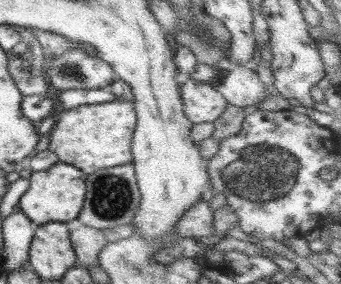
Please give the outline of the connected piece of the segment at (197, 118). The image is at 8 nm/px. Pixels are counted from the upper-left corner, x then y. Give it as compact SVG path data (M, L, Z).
M188 79L179 89L184 115L193 125L213 123L228 106L226 99L208 83Z

